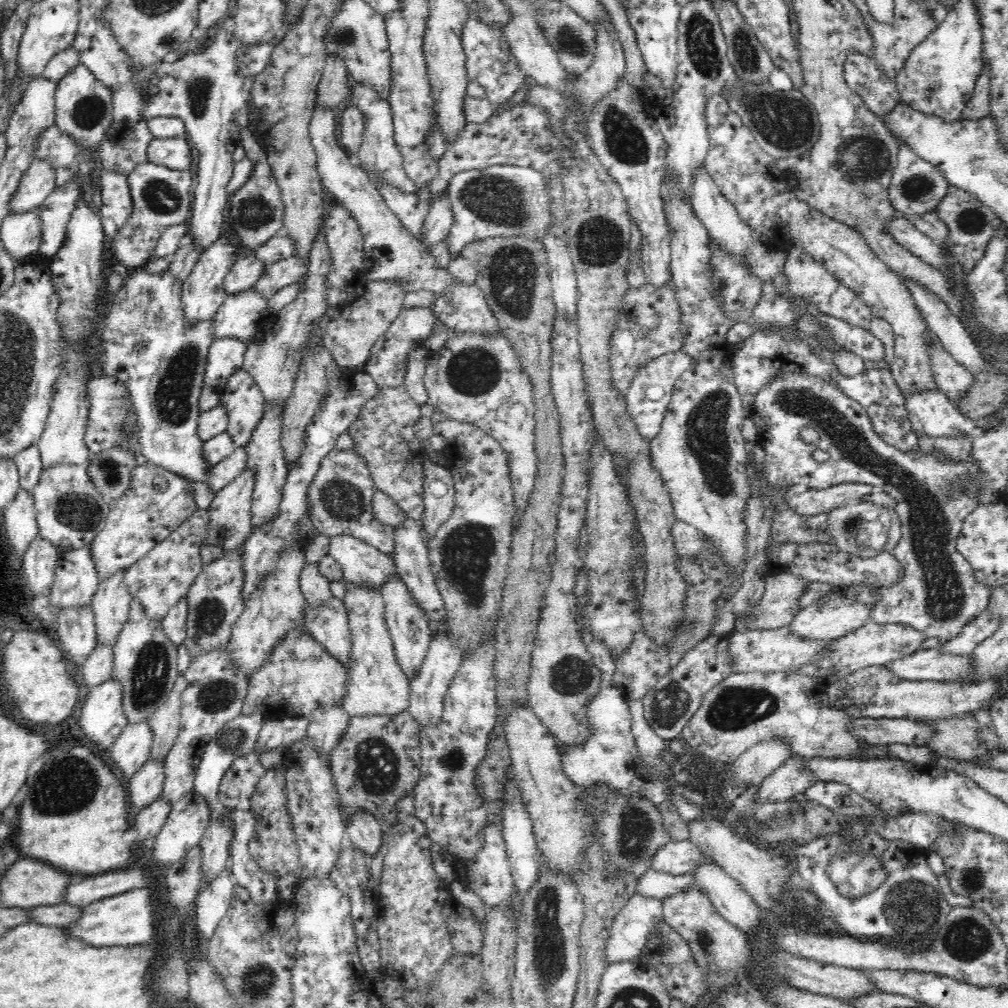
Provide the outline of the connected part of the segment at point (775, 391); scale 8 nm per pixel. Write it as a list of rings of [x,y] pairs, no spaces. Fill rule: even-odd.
[[[784,371],[779,377],[772,379],[769,383],[766,383],[754,396],[753,396],[753,407],[751,413],[748,416],[755,423],[755,428],[759,434],[758,444],[762,445],[765,452],[765,462],[764,462],[764,475],[768,479],[768,483],[774,486],[792,486],[794,484],[805,484],[808,488],[828,488],[844,481],[854,481],[855,483],[870,484],[872,486],[882,486],[884,490],[892,496],[896,502],[906,502],[908,501],[908,518],[902,518],[902,534],[893,550],[894,558],[900,563],[901,566],[901,577],[899,581],[895,583],[879,586],[874,588],[877,594],[877,601],[871,608],[870,617],[872,621],[877,624],[895,624],[903,623],[924,632],[927,638],[940,639],[940,646],[946,644],[948,640],[958,636],[962,632],[962,628],[966,627],[971,620],[976,619],[978,613],[984,610],[989,603],[991,597],[992,588],[987,588],[984,584],[980,584],[974,578],[974,572],[970,563],[957,551],[957,540],[966,516],[972,512],[978,505],[978,492],[980,492],[980,487],[972,483],[972,478],[974,474],[978,472],[978,463],[974,461],[972,457],[972,447],[973,441],[980,436],[984,430],[976,428],[970,436],[956,436],[956,438],[934,438],[933,436],[919,437],[917,444],[917,451],[912,453],[912,451],[902,451],[894,446],[886,444],[872,429],[872,423],[870,423],[870,418],[865,408],[857,400],[852,400],[849,396],[846,396],[837,386],[830,385],[830,383],[810,374],[802,373],[802,371]],[[802,428],[814,428],[819,434],[819,440],[816,444],[806,444],[800,436],[800,430]],[[814,450],[822,450],[828,455],[827,460],[822,464],[817,463],[812,457]]]

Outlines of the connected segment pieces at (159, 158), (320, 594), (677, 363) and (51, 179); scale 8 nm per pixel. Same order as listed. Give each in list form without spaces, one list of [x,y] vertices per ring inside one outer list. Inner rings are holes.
[[[155,138],[148,146],[148,160],[174,170],[191,170],[192,156],[185,138]]]
[[[307,562],[300,571],[299,585],[302,594],[312,607],[323,605],[331,596],[330,580],[320,571],[316,563]]]
[[[682,351],[666,353],[662,357],[650,360],[646,366],[640,368],[640,372],[634,376],[628,392],[626,392],[625,400],[627,401],[627,413],[632,416],[634,427],[644,438],[652,441],[660,434],[666,413],[669,411],[674,386],[688,370],[694,368],[696,359]]]
[[[36,160],[30,164],[20,186],[12,195],[9,216],[25,214],[39,208],[56,188],[56,173],[48,160]]]

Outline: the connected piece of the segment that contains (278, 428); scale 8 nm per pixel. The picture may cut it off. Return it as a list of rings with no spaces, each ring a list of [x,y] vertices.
[[[265,405],[263,412],[264,418],[256,426],[250,437],[250,442],[245,444],[247,452],[246,468],[253,470],[255,474],[255,485],[253,490],[253,501],[251,504],[252,526],[259,527],[266,524],[266,521],[274,520],[278,516],[278,505],[282,500],[282,487],[286,482],[288,463],[282,448],[282,407],[270,407]]]

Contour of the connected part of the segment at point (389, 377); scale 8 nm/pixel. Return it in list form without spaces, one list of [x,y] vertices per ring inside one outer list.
[[[402,307],[398,316],[387,326],[386,332],[377,338],[371,346],[370,356],[363,369],[373,378],[378,387],[397,387],[404,385],[406,359],[409,352],[416,348],[423,348],[423,342],[432,332],[437,323],[437,317],[432,307]]]

